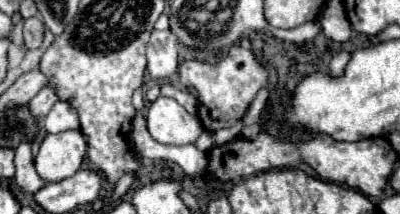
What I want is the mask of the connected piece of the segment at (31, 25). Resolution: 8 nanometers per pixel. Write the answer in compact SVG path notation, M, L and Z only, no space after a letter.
M27 18L25 20L25 28L23 28L23 36L25 36L25 46L29 50L39 48L43 44L43 34L45 34L45 26L39 18Z

